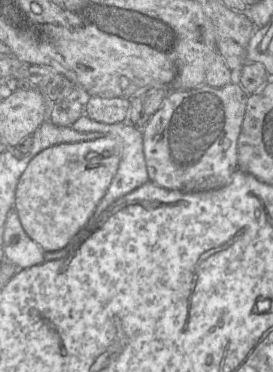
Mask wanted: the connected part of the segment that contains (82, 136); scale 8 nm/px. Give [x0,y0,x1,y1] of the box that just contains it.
[24,120,106,156]

